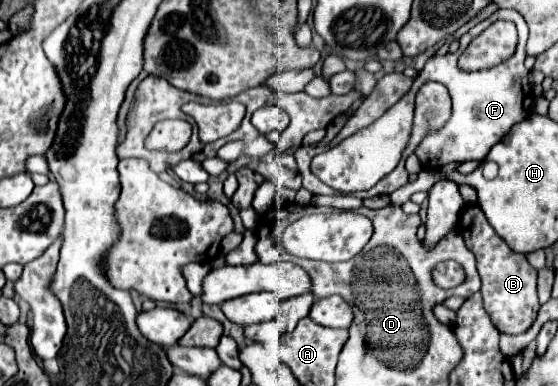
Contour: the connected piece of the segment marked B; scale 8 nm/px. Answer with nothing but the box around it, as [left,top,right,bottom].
[456,205,540,335]

